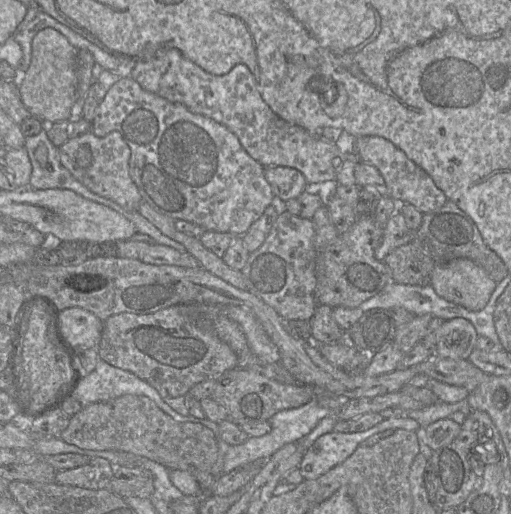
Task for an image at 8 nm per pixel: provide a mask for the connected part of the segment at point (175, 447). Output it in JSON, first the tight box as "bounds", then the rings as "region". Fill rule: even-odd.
{"bounds":[59,395,218,498],"region":[[[123,395],[109,401],[92,403],[70,417],[67,428],[59,438],[64,442],[86,450],[117,450],[132,453],[136,456],[146,457],[167,469],[182,470],[190,473],[198,481],[202,498],[211,495],[211,490],[216,484],[216,477],[211,469],[218,458],[218,445],[214,433],[202,424],[178,423],[163,412],[154,401],[143,395]]]}

